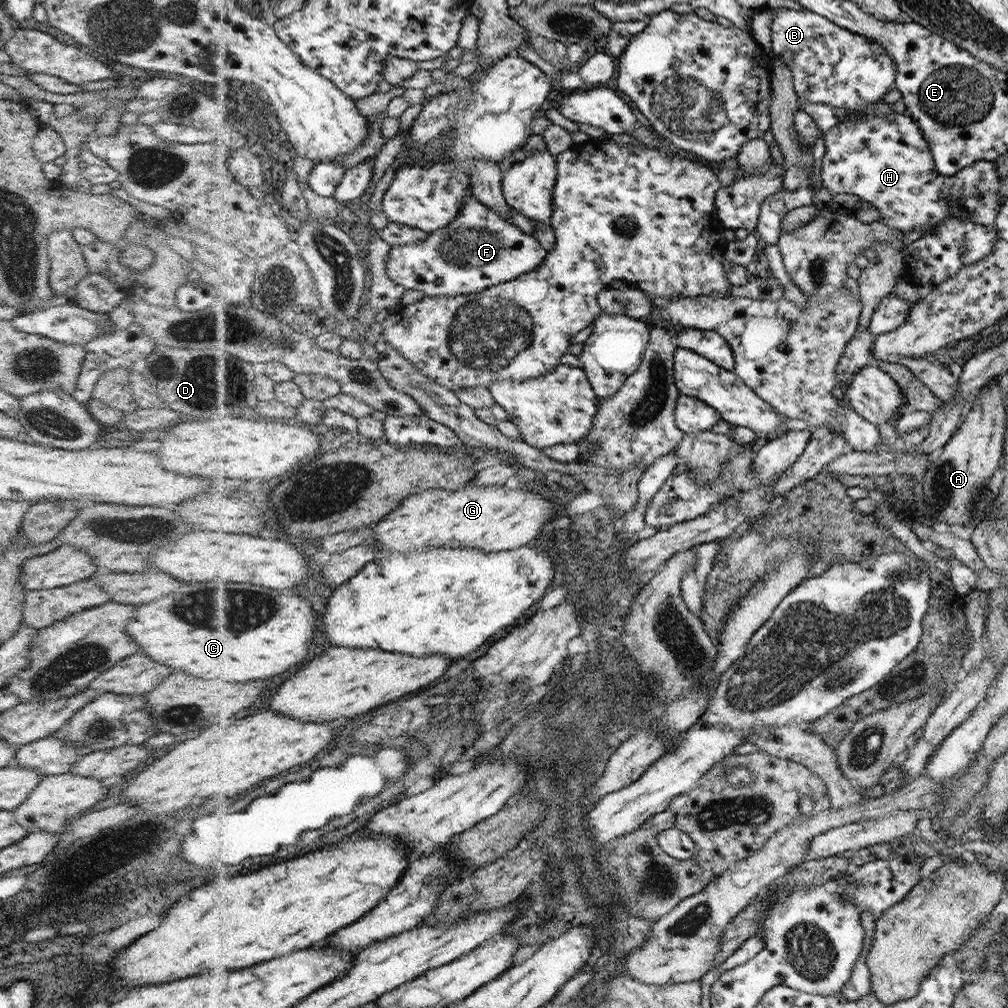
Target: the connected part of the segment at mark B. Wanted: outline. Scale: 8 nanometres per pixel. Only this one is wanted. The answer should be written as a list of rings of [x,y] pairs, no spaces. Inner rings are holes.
[[[780,8],[774,15],[771,25],[772,53],[782,59],[793,73],[793,87],[799,102],[813,102],[825,104],[832,108],[844,108],[852,115],[861,115],[868,104],[875,104],[884,100],[884,95],[898,76],[894,59],[887,54],[887,49],[880,42],[873,42],[867,35],[858,31],[850,31],[834,23],[815,11],[798,11],[790,8]]]

